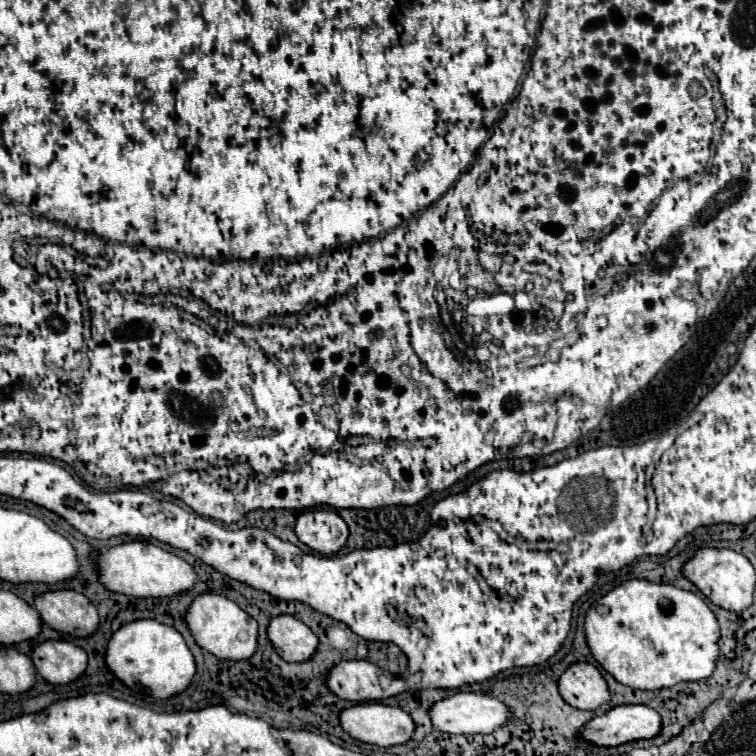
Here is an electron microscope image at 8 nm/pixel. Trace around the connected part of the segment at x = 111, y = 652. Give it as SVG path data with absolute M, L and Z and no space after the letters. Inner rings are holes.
M138 619L112 633L106 645L104 663L124 685L130 689L142 685L156 699L168 699L184 691L196 673L196 663L184 637L174 627L162 625L154 619Z

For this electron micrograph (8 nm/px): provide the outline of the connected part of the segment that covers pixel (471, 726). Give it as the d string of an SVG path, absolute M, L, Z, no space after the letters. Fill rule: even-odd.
M460 691L446 699L436 701L436 705L432 705L428 715L432 717L434 729L446 731L446 733L466 733L468 735L468 733L492 733L494 729L506 725L510 719L510 709L504 703L500 703L498 699L488 697L484 693Z

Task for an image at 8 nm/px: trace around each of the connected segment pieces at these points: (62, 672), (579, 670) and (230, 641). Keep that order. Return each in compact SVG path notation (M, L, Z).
M42 641L32 647L30 659L40 673L40 677L48 683L66 685L78 679L88 663L86 653L70 641Z
M574 663L570 665L558 679L558 689L562 699L576 707L596 711L604 703L610 701L610 693L606 681L600 671L590 663Z
M206 591L198 595L190 607L186 609L186 625L196 639L198 647L204 651L216 655L218 659L228 659L228 661L240 661L248 659L254 655L256 645L258 645L258 623L246 615L234 601L230 601L224 595Z

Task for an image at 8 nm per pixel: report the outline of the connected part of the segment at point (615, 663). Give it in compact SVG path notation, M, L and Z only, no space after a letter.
M632 579L614 587L602 599L598 599L598 607L600 605L604 605L602 611L590 609L584 617L586 643L600 667L618 683L632 689L662 689L672 687L680 681L698 681L712 675L718 657L720 633L714 613L698 595L674 585Z

